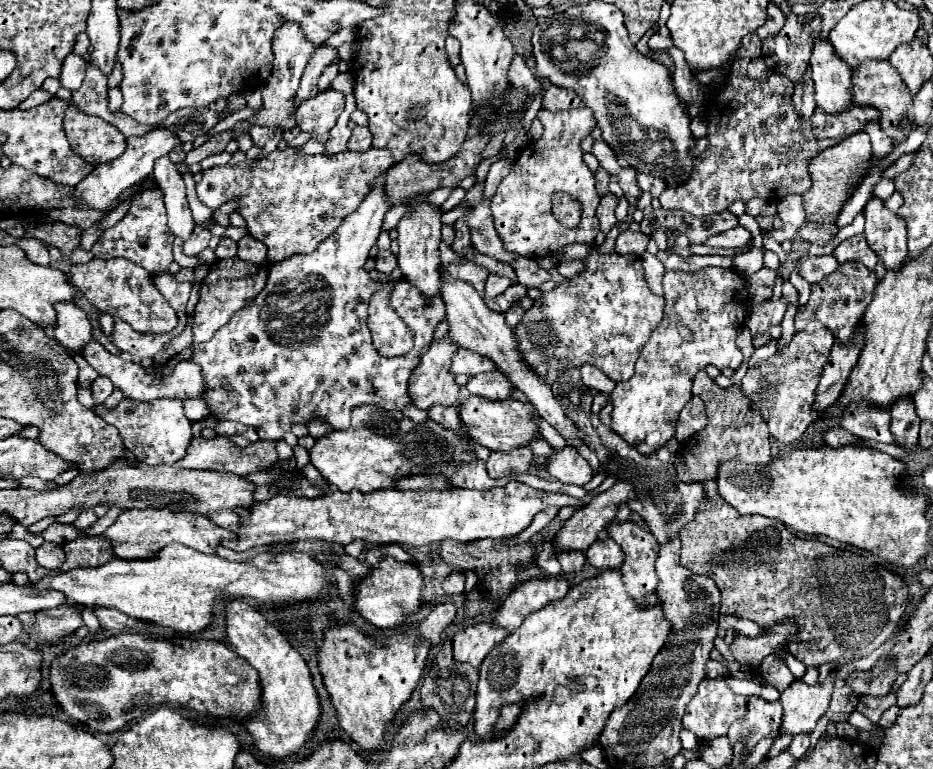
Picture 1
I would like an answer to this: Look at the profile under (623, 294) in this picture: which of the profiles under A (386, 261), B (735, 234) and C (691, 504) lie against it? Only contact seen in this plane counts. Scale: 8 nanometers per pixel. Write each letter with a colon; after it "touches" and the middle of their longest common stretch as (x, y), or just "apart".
A: apart
B: apart
C: touches (564, 368)

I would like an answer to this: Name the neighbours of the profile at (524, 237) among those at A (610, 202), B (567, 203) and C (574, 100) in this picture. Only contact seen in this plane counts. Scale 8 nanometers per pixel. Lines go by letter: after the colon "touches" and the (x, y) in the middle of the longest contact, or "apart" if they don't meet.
A: touches (596, 214)
B: touches (557, 219)
C: touches (561, 110)

